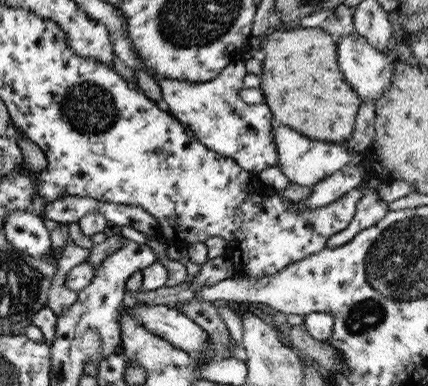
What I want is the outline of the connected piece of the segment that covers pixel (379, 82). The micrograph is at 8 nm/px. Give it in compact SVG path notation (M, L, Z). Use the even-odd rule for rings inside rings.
M356 33L335 40L338 69L342 69L348 85L356 91L361 102L378 100L392 80L392 56L376 52Z

